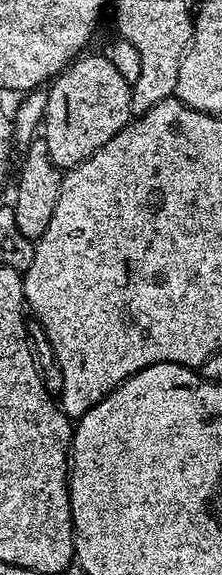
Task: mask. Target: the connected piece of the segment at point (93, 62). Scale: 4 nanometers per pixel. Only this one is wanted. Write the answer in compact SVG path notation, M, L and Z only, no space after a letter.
M81 55L72 61L47 89L42 139L57 168L67 170L106 146L133 119L132 86L114 70L107 55Z

